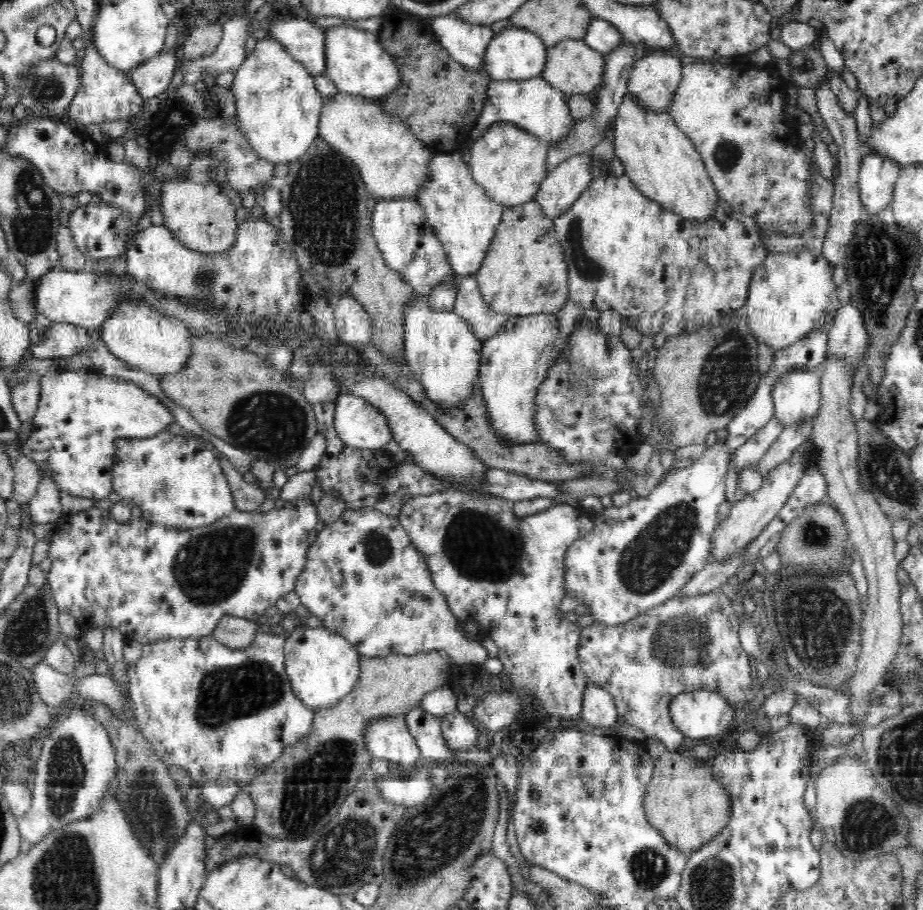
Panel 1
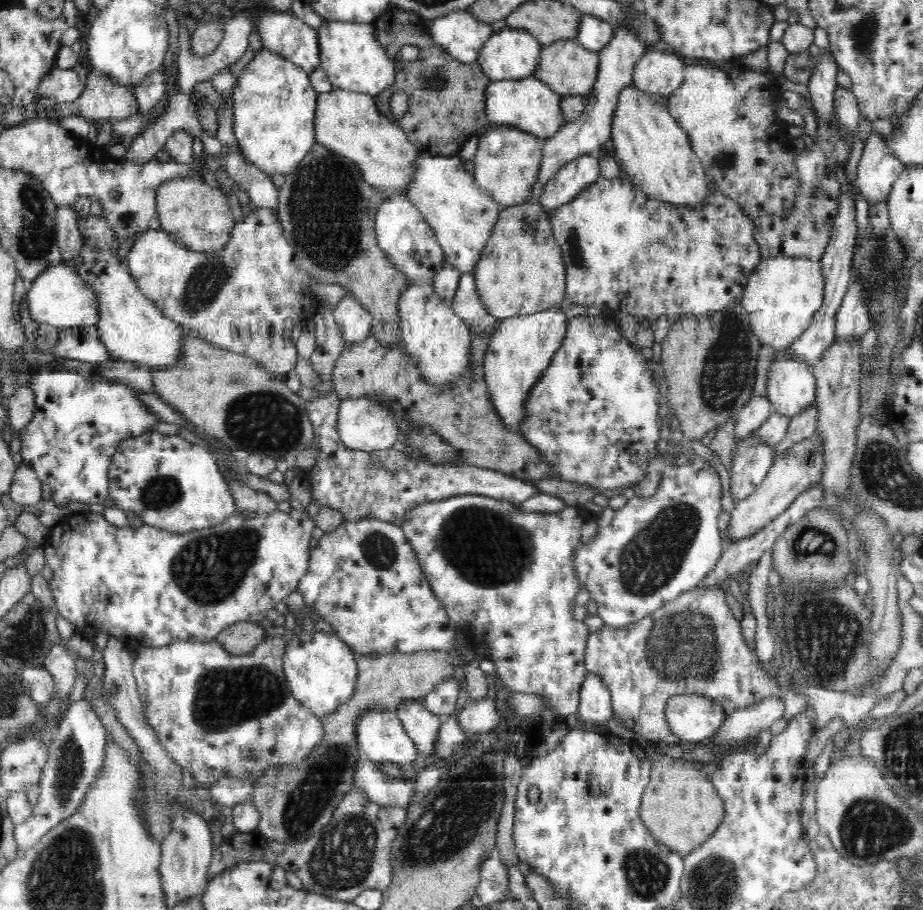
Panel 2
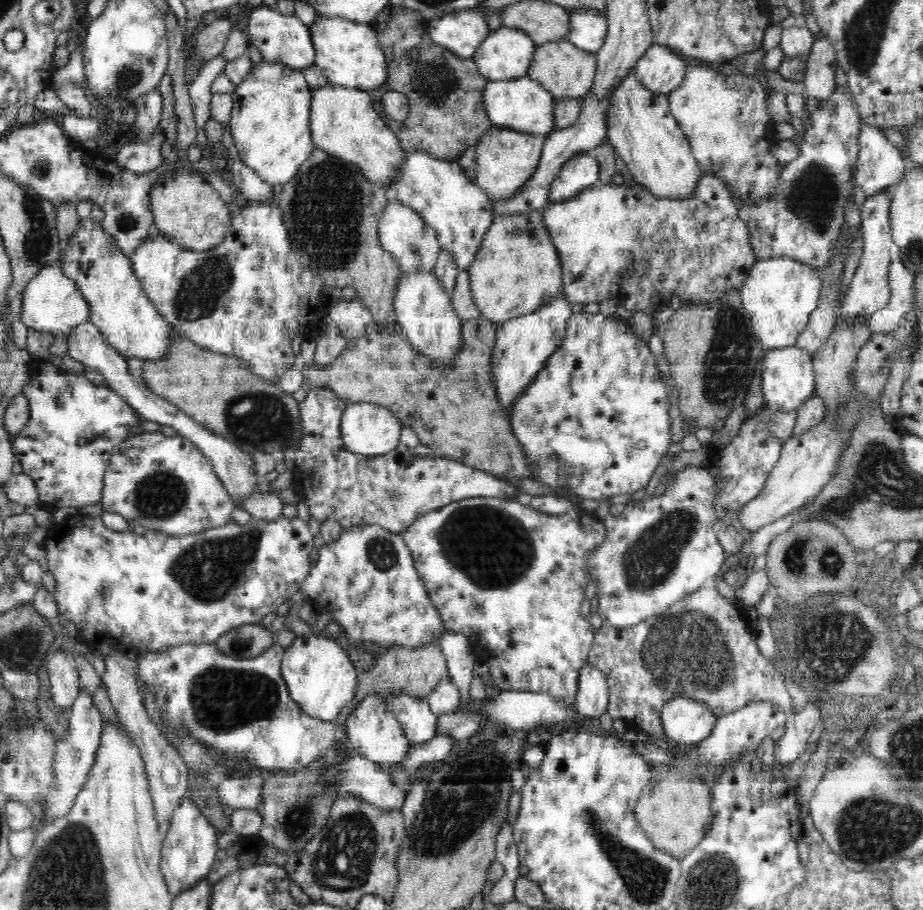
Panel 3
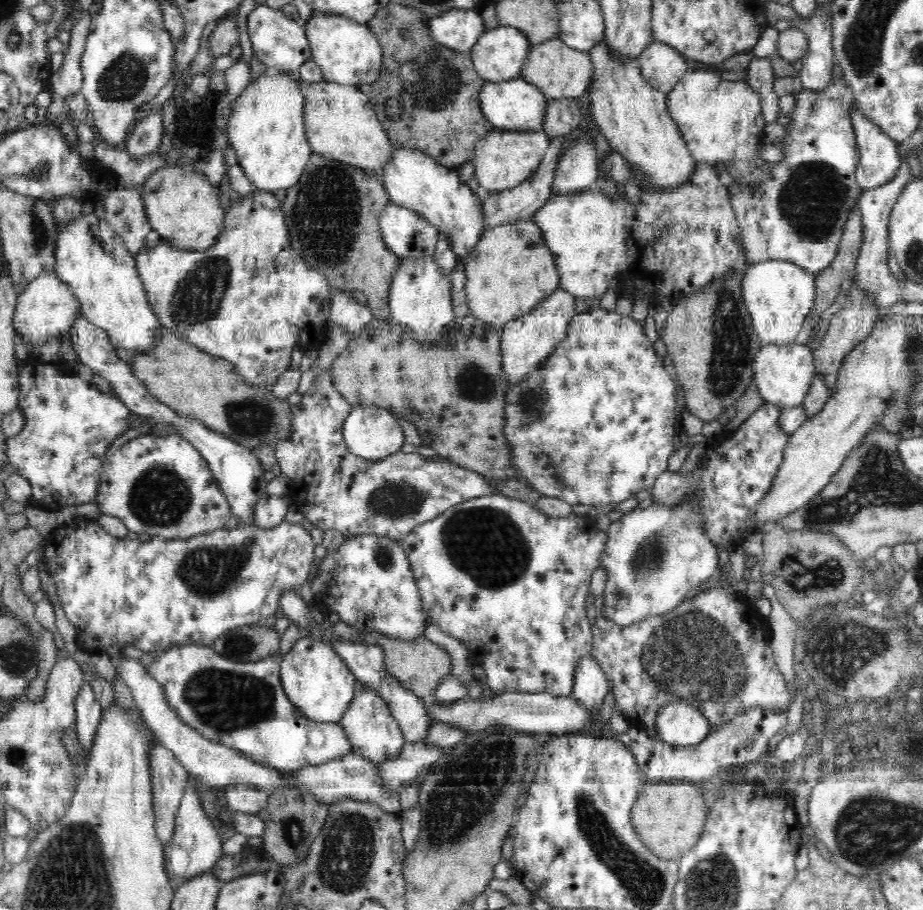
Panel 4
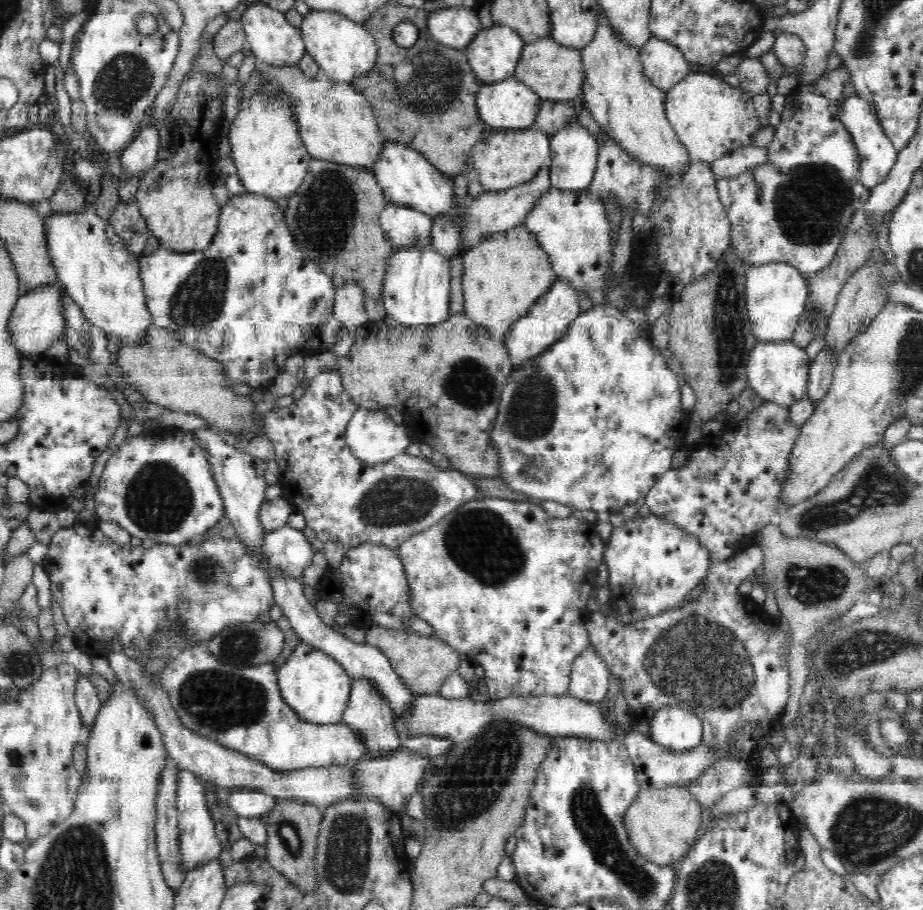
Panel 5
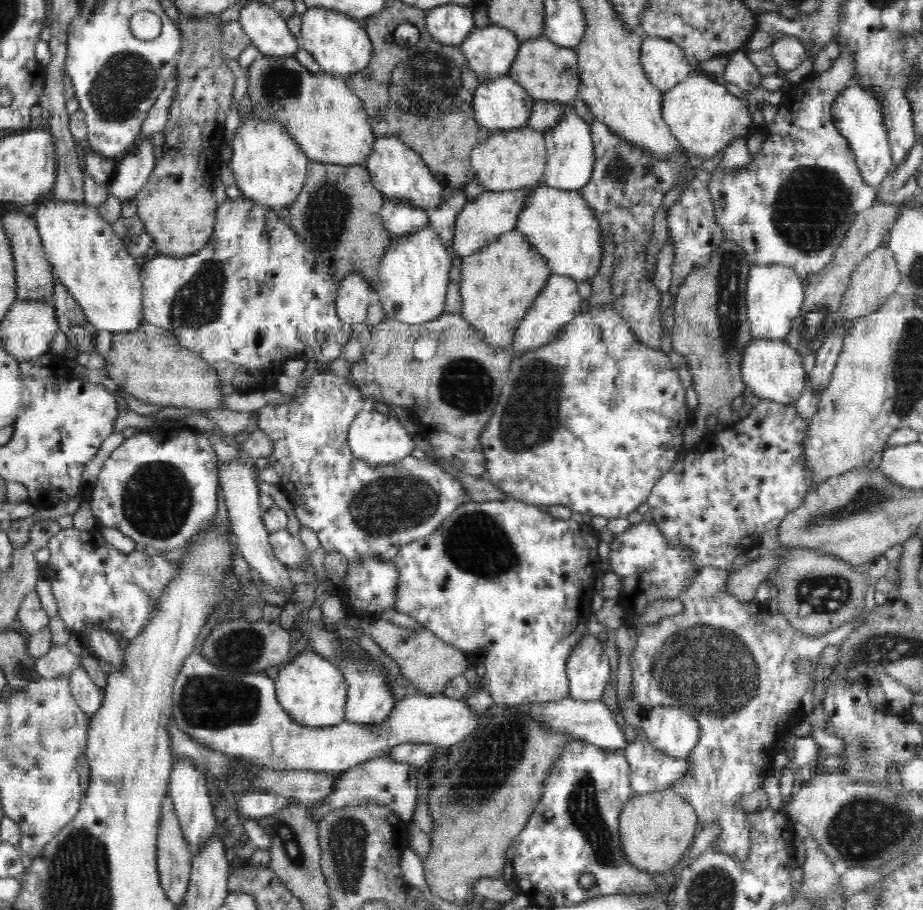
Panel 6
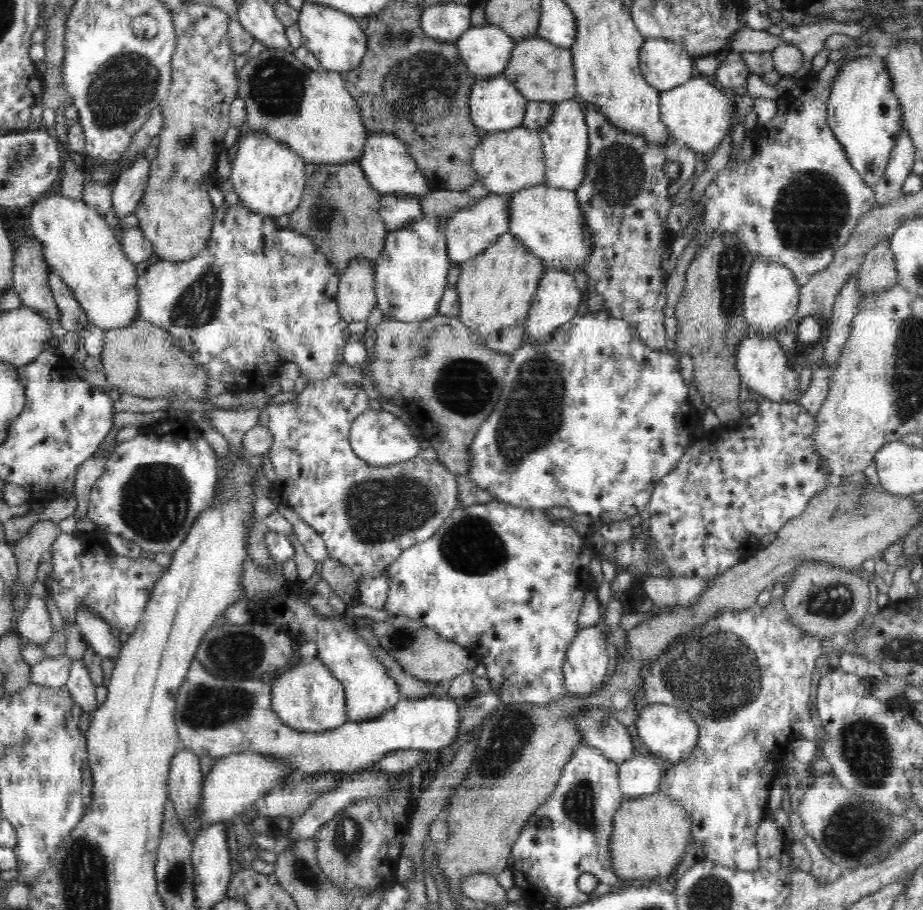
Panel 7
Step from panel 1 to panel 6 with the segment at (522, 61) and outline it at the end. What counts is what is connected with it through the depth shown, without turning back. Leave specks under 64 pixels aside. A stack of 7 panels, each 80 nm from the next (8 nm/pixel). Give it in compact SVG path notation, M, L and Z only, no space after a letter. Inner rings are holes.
M489 24L469 32L458 47L468 60L473 78L486 82L508 75L520 43L512 31Z

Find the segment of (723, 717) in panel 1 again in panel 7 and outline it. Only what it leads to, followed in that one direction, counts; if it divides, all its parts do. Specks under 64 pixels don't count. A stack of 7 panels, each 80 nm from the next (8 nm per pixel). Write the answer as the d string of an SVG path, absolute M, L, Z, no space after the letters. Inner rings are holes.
M647 704L635 720L640 746L672 763L680 762L696 748L699 740L699 726L692 715L669 704Z

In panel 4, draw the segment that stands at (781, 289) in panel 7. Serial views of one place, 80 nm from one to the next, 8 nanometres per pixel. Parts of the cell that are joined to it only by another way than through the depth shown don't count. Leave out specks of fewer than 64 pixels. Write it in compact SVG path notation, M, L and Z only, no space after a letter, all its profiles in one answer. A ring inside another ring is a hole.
M764 260L750 265L743 274L742 292L753 329L762 346L795 344L805 318L815 301L816 273L808 272L788 260Z

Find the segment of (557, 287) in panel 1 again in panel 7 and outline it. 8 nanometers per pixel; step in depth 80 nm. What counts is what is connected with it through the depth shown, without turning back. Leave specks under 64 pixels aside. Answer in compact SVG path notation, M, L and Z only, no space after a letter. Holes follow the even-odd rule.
M506 232L478 256L460 265L457 281L458 317L478 340L498 353L513 353L525 341L524 322L528 318L532 297L546 270L544 261L529 251L514 235Z

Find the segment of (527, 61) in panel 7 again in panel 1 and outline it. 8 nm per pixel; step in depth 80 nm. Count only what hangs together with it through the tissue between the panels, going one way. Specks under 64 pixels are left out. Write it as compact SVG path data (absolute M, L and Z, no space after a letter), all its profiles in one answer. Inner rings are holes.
M562 39L547 50L547 66L541 78L562 93L589 97L596 87L602 86L607 70L607 58L600 51L590 48L583 39Z

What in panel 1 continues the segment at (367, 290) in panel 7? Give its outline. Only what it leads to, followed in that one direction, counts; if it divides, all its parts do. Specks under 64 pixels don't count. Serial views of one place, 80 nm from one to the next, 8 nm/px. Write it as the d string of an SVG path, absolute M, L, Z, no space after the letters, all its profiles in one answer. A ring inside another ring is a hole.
M348 295L333 303L337 336L340 342L360 348L371 341L372 323L364 307Z

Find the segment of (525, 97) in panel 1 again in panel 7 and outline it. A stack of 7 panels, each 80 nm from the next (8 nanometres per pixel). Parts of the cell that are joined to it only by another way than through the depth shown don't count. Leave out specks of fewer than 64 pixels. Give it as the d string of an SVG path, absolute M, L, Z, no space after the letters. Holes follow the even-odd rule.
M498 75L476 80L470 96L469 117L477 128L490 133L522 127L528 100L512 82Z

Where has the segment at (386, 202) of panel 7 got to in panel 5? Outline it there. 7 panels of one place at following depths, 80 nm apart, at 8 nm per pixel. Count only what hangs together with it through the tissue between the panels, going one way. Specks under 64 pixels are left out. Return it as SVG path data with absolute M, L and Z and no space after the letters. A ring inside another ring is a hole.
M388 202L384 211L380 212L379 221L394 249L431 244L430 215Z

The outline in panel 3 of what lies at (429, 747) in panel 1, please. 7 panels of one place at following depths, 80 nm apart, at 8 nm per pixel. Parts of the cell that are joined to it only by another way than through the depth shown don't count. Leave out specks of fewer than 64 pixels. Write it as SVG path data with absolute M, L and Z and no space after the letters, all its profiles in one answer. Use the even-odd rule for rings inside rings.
M395 694L385 700L412 744L425 743L437 736L437 714L432 712L426 698Z

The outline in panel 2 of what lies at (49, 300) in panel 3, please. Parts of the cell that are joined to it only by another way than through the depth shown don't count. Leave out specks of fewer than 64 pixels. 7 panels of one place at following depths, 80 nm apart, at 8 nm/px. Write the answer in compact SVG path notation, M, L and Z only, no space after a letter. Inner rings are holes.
M68 264L52 265L27 284L28 310L31 319L56 328L92 327L99 322L98 292Z

